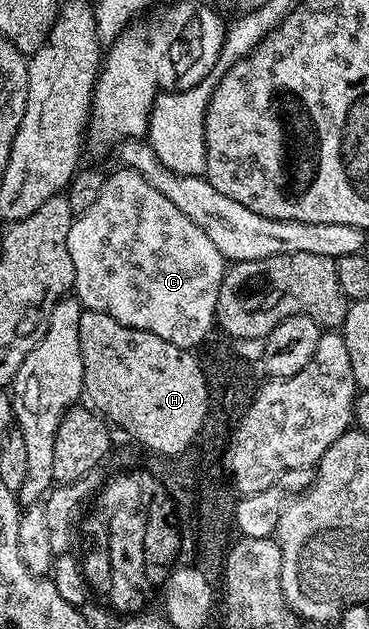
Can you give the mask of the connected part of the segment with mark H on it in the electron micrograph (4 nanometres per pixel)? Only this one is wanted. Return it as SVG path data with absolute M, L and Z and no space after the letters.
M83 310L80 317L80 353L84 357L85 398L103 420L123 427L138 443L158 457L178 457L190 448L204 425L206 387L199 356L178 348L156 334L129 328L102 312Z

